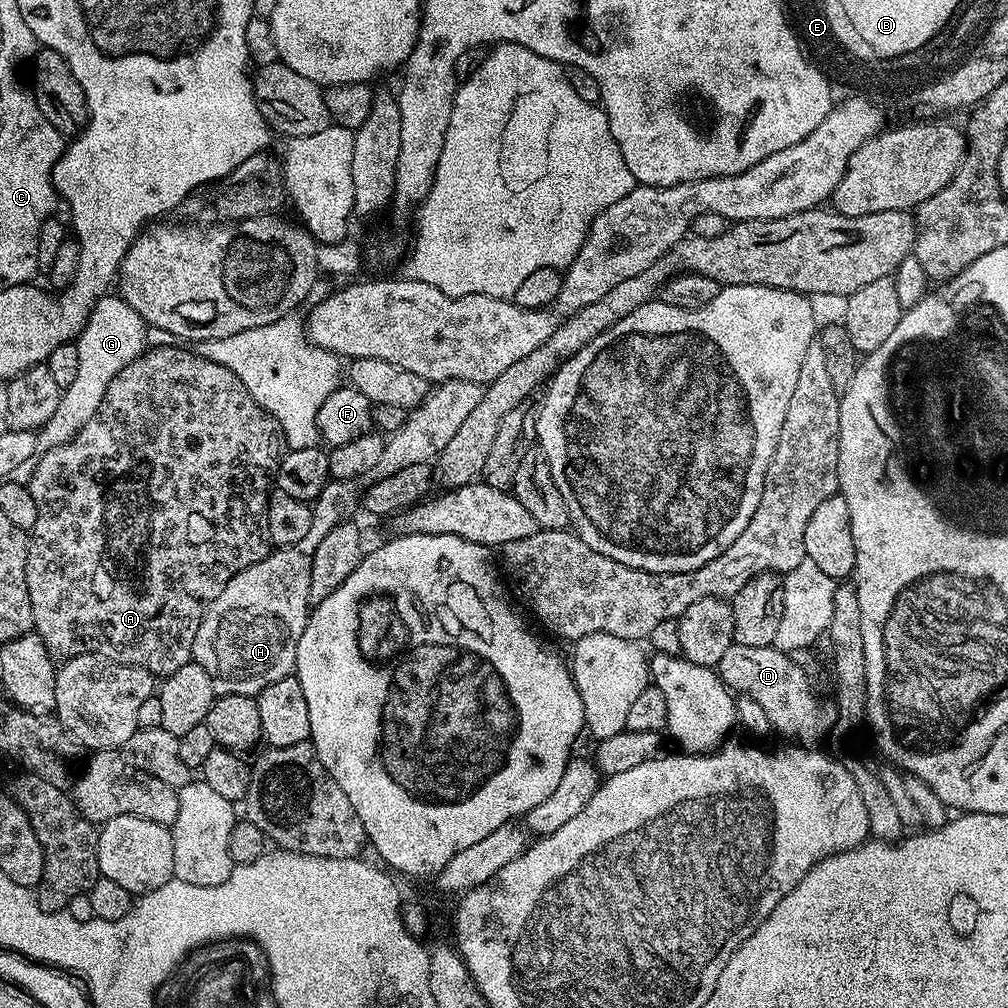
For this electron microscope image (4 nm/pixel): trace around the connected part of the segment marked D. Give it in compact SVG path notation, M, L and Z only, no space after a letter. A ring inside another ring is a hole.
M733 642L730 650L722 654L718 671L721 680L733 693L754 698L762 706L766 718L770 718L773 729L784 736L793 736L796 742L820 740L824 732L832 732L836 713L831 703L820 705L808 676L800 664L795 664L793 657L778 649L762 646L742 646Z

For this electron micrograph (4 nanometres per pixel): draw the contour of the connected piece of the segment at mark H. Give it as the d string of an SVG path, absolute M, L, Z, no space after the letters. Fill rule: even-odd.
M445 380L437 383L435 387L428 393L428 397L424 399L416 408L411 409L407 413L404 423L394 430L384 441L384 449L378 458L377 464L370 466L370 470L366 470L366 474L355 476L353 480L334 480L329 479L327 486L322 490L322 494L312 504L312 517L310 518L310 531L306 533L306 538L302 538L302 542L294 542L285 548L276 548L269 551L268 557L262 562L254 562L254 566L246 566L246 570L242 570L238 574L234 574L234 578L230 578L230 582L226 582L226 586L222 590L222 594L218 594L218 598L212 600L212 604L204 612L202 622L198 626L198 634L194 634L194 646L192 647L192 660L198 666L202 666L202 670L206 670L209 675L212 689L217 694L229 696L230 694L242 694L243 696L257 697L266 686L270 686L270 682L278 682L278 678L286 678L293 675L296 666L296 651L298 650L298 638L302 638L302 630L308 621L310 605L308 603L308 594L310 592L310 566L314 562L314 550L318 550L318 545L322 543L322 538L326 538L326 534L330 534L330 530L334 530L334 526L339 524L347 524L353 519L352 516L362 508L364 492L370 486L374 486L374 482L378 482L382 478L390 478L390 474L398 474L398 470L403 470L406 466L414 466L415 464L427 464L435 461L439 457L442 450L446 450L446 442L450 442L450 438L454 438L454 434L458 434L458 429L462 427L462 421L474 411L474 406L478 406L478 402L482 402L482 394L484 388L479 384L470 382L469 380Z

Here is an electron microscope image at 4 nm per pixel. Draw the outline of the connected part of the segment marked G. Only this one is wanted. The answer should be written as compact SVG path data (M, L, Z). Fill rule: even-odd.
M106 294L100 298L86 326L74 342L78 350L77 377L70 386L61 391L52 419L37 431L37 451L45 452L55 446L65 445L97 413L104 403L105 392L113 378L147 349L147 331L149 329L145 320L123 297Z

